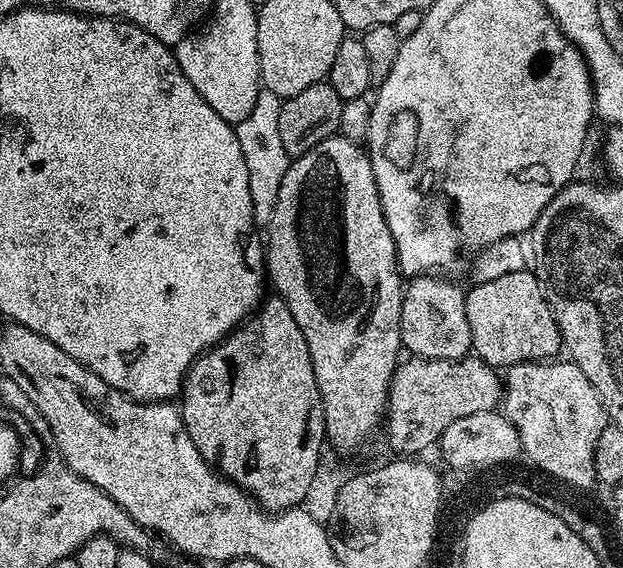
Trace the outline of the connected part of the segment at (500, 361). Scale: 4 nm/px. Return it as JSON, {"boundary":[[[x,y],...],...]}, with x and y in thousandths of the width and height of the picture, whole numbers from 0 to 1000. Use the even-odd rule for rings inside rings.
{"boundary":[[[844,472],[788,491],[788,498],[764,498],[758,507],[746,519],[758,620],[783,643],[815,646],[841,636],[878,636],[902,620],[900,585],[860,481]]]}

